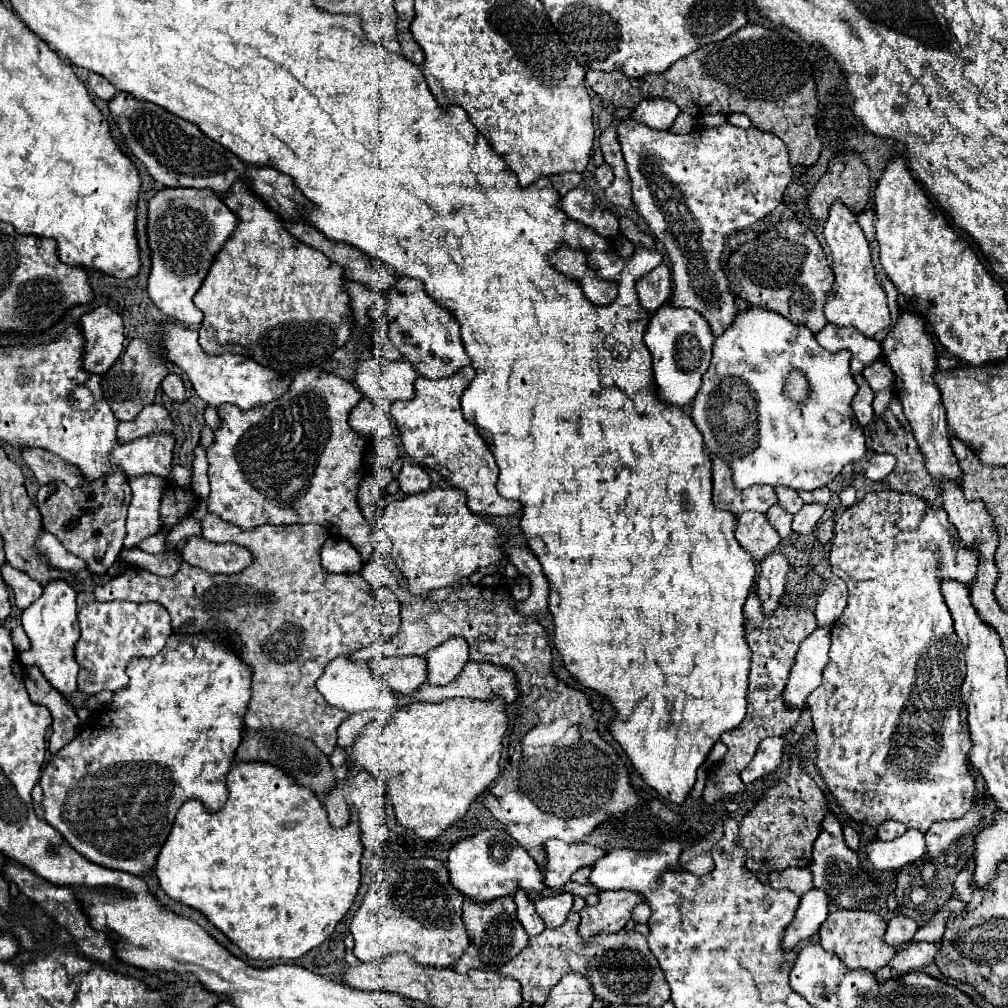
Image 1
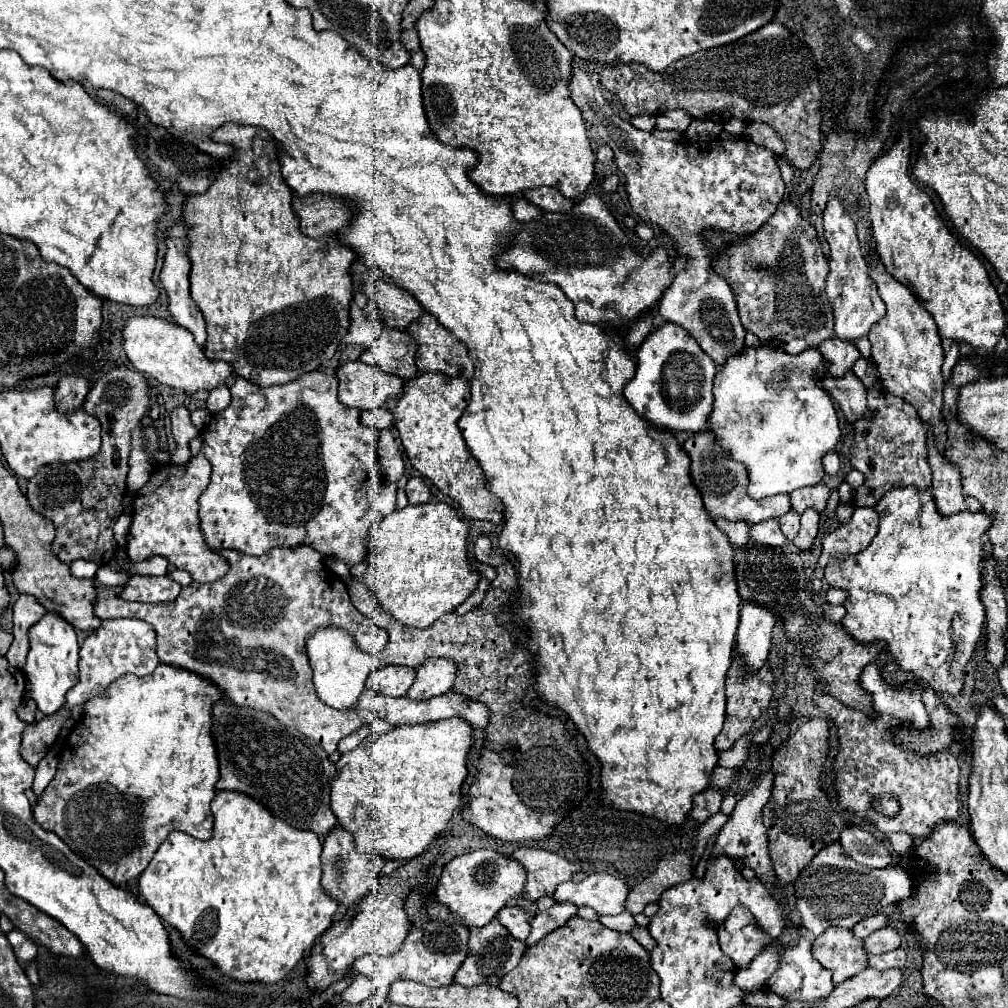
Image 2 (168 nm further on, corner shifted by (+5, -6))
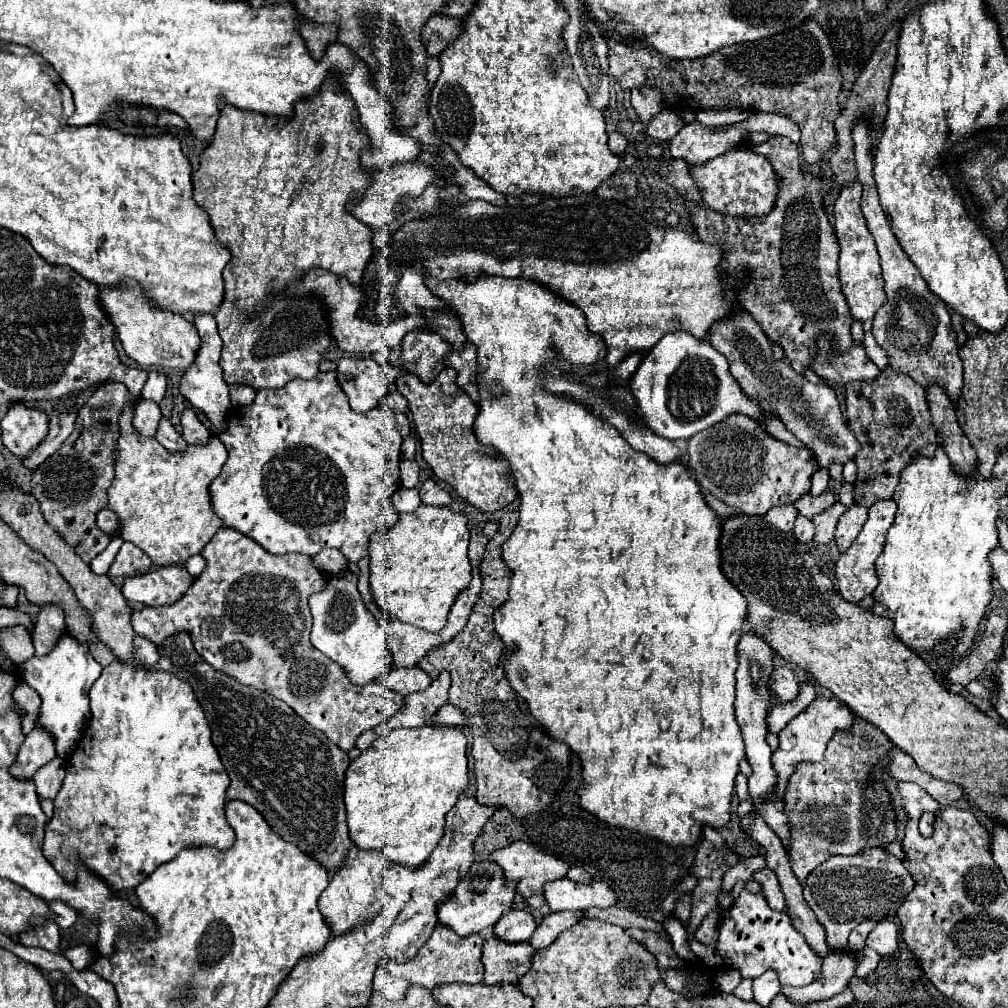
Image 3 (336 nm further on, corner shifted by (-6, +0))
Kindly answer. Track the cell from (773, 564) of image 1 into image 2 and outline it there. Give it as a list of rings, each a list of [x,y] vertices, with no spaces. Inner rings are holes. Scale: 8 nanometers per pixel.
[[[751,600],[741,602],[741,620],[735,650],[745,658],[749,674],[759,670],[767,660],[773,626],[775,616],[771,616],[771,610]]]

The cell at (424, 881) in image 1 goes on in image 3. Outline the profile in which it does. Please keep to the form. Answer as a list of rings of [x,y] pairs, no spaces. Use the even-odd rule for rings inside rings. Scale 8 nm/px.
[[[436,926],[430,940],[418,950],[414,960],[406,964],[396,964],[396,962],[382,962],[392,976],[404,978],[410,984],[420,984],[424,988],[440,986],[440,984],[452,984],[452,982],[472,982],[478,984],[482,982],[484,976],[484,966],[482,966],[482,944],[484,940],[478,934],[472,934],[470,938],[458,938],[454,932],[446,930],[444,926]]]

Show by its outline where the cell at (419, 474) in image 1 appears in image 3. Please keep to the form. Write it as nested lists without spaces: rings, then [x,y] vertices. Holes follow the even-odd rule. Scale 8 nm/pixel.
[[[426,480],[424,484],[420,484],[420,498],[422,504],[428,506],[450,506],[452,498],[446,490],[442,490],[434,480]]]

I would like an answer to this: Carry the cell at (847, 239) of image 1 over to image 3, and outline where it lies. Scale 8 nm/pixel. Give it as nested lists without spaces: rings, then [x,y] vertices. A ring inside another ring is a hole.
[[[858,180],[840,190],[838,200],[834,204],[834,228],[842,248],[838,266],[840,266],[840,282],[850,306],[850,314],[856,320],[866,320],[866,318],[874,318],[876,310],[886,302],[886,294],[884,294],[880,258],[876,252],[874,238],[866,228],[866,220],[860,210],[860,198],[862,198],[862,184]]]

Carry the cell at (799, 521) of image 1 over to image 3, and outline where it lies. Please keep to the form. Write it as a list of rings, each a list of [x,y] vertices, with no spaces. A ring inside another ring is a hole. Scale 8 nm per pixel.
[[[836,502],[830,510],[826,510],[826,512],[818,514],[818,516],[814,516],[814,518],[812,518],[812,524],[814,524],[814,528],[816,528],[814,542],[818,542],[818,544],[828,544],[828,542],[832,542],[832,540],[834,540],[836,522],[838,522],[838,518],[840,518],[846,510],[848,510],[848,508],[846,508],[844,504]]]

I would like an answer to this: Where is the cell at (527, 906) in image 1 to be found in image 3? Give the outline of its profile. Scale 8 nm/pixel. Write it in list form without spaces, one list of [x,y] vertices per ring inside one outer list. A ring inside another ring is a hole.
[[[510,910],[494,926],[494,936],[502,942],[528,942],[536,930],[536,922],[528,910]]]

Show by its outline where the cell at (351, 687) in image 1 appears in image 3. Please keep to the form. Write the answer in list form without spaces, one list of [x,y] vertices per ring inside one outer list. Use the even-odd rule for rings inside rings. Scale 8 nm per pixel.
[[[350,570],[334,574],[332,578],[328,578],[328,586],[318,596],[310,596],[308,603],[314,616],[312,644],[322,654],[338,662],[354,684],[362,686],[384,674],[392,664],[392,656],[386,644],[386,632],[366,608],[356,582],[358,576]]]

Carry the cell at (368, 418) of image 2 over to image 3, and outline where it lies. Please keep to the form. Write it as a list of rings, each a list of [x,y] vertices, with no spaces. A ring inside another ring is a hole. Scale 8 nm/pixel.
[[[392,388],[388,396],[384,396],[384,404],[386,404],[386,406],[390,406],[392,410],[408,412],[408,402],[406,402],[406,398],[404,398],[396,388]]]

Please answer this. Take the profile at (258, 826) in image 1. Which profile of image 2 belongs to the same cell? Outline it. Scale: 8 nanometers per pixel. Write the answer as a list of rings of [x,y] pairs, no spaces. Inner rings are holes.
[[[217,790],[215,798],[213,798],[213,816],[215,816],[215,824],[213,824],[213,836],[209,840],[197,840],[193,836],[187,836],[185,832],[171,832],[171,836],[165,838],[165,842],[159,846],[159,850],[155,852],[151,864],[143,870],[141,878],[139,878],[139,894],[145,898],[145,902],[163,918],[163,922],[175,926],[189,944],[193,944],[195,950],[199,950],[205,958],[213,960],[225,974],[229,974],[235,980],[243,980],[243,982],[253,982],[253,980],[261,980],[261,982],[277,982],[283,976],[287,976],[295,964],[305,956],[307,950],[311,950],[311,946],[315,944],[315,940],[319,940],[331,926],[333,916],[339,908],[339,902],[333,900],[333,896],[329,896],[325,892],[325,888],[321,886],[321,878],[323,878],[323,862],[321,862],[321,842],[319,836],[315,832],[309,830],[299,830],[289,826],[283,818],[275,816],[267,806],[263,806],[261,802],[257,802],[255,798],[243,794],[243,792],[235,792],[235,790]]]

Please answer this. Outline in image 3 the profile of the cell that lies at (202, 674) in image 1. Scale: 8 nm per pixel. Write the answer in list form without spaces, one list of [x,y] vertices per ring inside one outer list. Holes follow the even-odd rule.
[[[112,662],[102,670],[102,676],[96,680],[96,684],[90,690],[90,722],[88,728],[84,730],[82,740],[78,742],[76,752],[72,758],[66,762],[66,778],[64,784],[54,800],[54,818],[46,824],[46,838],[44,838],[44,856],[48,862],[70,882],[70,872],[76,872],[76,864],[82,862],[86,870],[90,870],[94,876],[102,878],[112,890],[130,890],[136,888],[140,882],[144,882],[158,866],[174,860],[180,850],[184,848],[194,848],[194,846],[212,846],[216,850],[228,850],[236,836],[230,824],[226,822],[224,816],[224,794],[230,786],[230,778],[218,758],[218,752],[214,750],[214,744],[210,740],[210,728],[206,726],[206,718],[202,714],[202,708],[198,706],[198,700],[194,698],[194,692],[186,682],[178,682],[170,672],[146,672],[146,670],[134,670],[128,668],[120,662]]]

